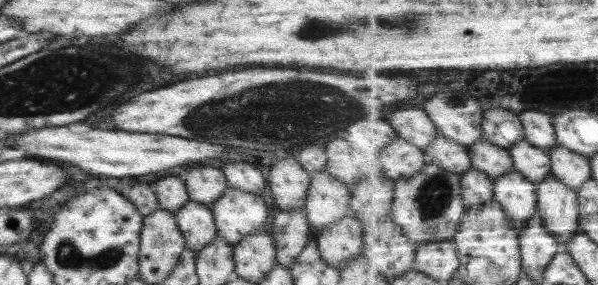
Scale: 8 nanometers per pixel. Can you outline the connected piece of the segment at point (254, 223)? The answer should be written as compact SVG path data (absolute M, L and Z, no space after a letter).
M229 186L210 206L217 236L233 247L245 236L260 232L270 223L271 205L262 196L240 192Z

